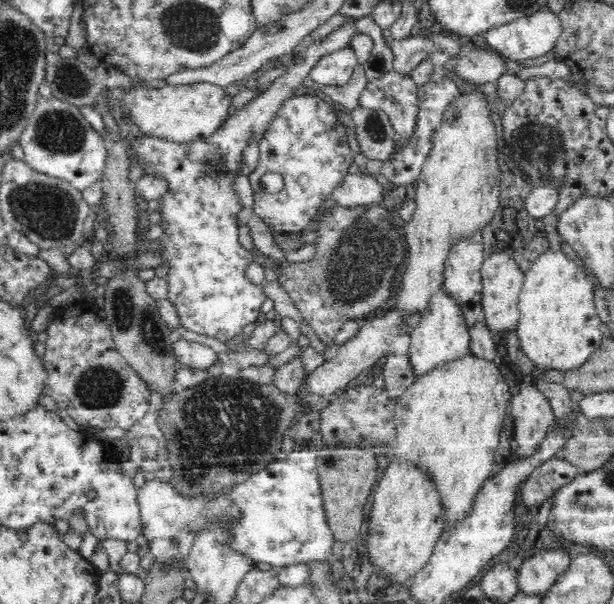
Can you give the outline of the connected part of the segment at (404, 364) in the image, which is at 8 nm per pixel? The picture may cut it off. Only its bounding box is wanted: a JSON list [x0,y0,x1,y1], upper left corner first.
[381,354,416,400]

